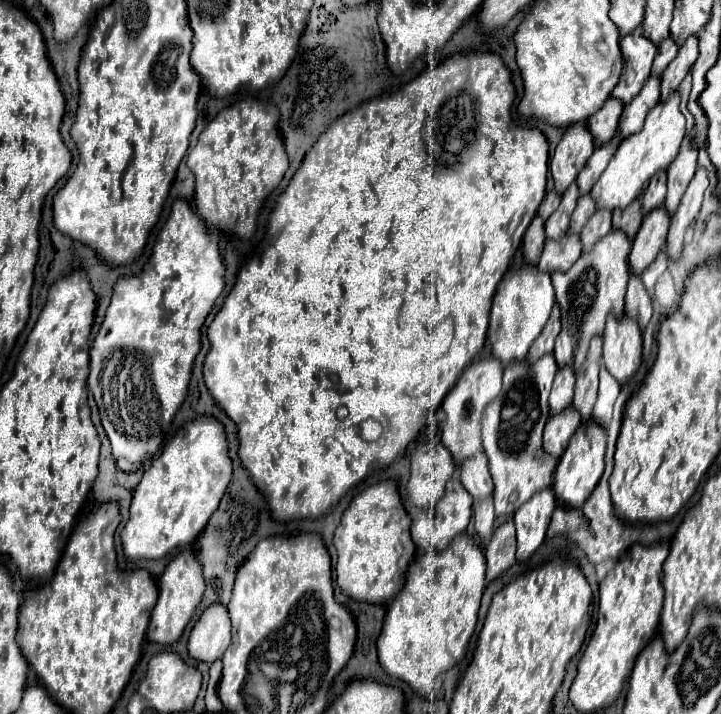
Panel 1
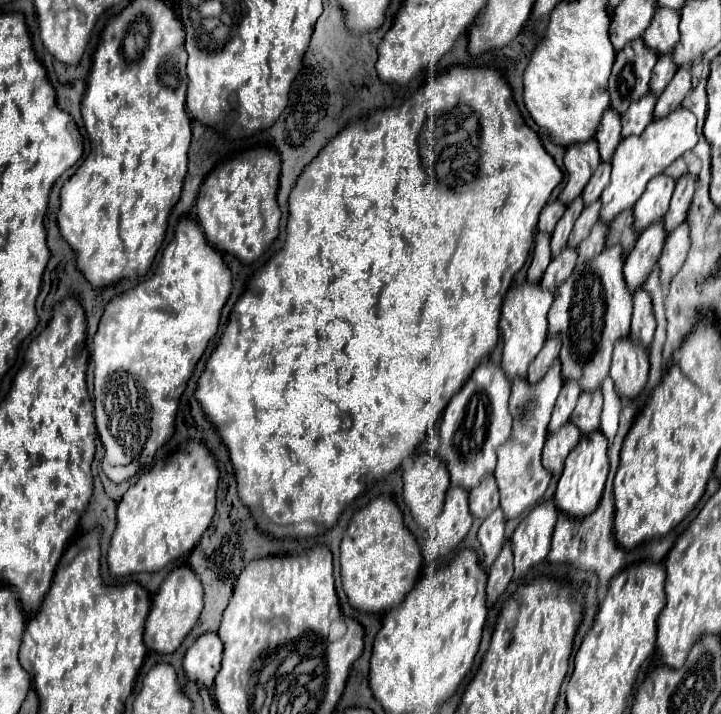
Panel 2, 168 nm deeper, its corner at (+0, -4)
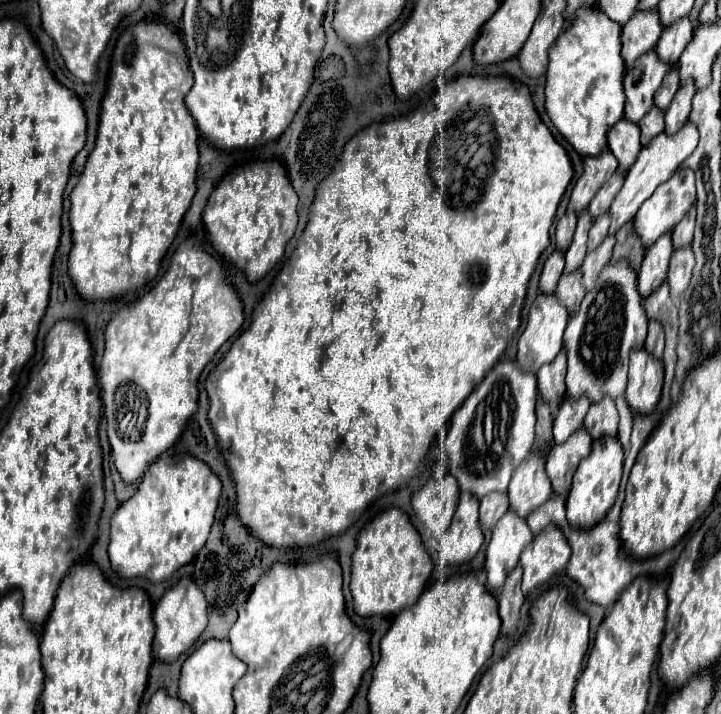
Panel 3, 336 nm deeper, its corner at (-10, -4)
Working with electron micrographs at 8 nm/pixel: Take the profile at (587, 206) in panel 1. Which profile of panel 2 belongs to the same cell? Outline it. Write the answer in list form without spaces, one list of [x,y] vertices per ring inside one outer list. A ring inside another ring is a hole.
[[[600,201],[588,205],[588,207],[582,211],[582,215],[578,217],[578,221],[576,221],[576,225],[574,225],[574,231],[572,231],[572,235],[570,235],[568,247],[576,249],[576,247],[590,235],[592,227],[598,223],[598,211],[600,211]]]

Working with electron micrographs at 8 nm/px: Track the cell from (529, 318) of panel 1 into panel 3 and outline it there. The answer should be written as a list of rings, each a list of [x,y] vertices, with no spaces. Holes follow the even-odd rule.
[[[538,293],[538,297],[534,299],[530,313],[528,313],[528,323],[524,333],[518,339],[518,353],[516,353],[516,361],[518,365],[528,371],[528,373],[536,373],[542,365],[550,363],[558,351],[562,349],[562,333],[568,321],[568,309],[554,297],[554,295],[544,295]]]

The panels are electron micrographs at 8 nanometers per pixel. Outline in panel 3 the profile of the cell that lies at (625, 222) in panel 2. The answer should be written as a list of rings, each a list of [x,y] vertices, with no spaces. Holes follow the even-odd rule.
[[[624,225],[618,233],[616,233],[616,247],[614,247],[614,255],[612,255],[612,261],[620,261],[620,259],[626,259],[630,261],[630,265],[634,269],[640,267],[642,263],[642,257],[644,257],[644,247],[640,247],[640,239],[634,231],[634,225]]]

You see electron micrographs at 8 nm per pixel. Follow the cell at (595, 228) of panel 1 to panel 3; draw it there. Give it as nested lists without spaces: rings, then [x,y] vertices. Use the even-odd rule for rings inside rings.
[[[612,235],[606,237],[606,241],[602,241],[602,245],[594,251],[590,251],[582,263],[582,277],[584,277],[584,285],[594,285],[598,273],[602,271],[602,267],[610,261],[612,257],[612,249],[616,245],[616,239]]]

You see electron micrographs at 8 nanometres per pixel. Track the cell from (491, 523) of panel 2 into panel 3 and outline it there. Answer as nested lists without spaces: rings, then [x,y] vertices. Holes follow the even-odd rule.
[[[508,511],[492,529],[492,539],[486,549],[486,585],[500,593],[506,575],[516,567],[522,549],[532,541],[532,531],[522,517]]]

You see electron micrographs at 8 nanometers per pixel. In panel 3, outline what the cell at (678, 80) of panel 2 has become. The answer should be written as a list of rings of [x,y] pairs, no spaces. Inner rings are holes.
[[[686,81],[686,83],[678,89],[678,93],[674,95],[670,107],[666,109],[666,129],[664,129],[664,133],[672,135],[672,133],[676,133],[676,131],[686,123],[686,119],[688,119],[688,115],[690,115],[690,111],[692,111],[690,101],[692,101],[694,93],[696,93],[694,81]]]

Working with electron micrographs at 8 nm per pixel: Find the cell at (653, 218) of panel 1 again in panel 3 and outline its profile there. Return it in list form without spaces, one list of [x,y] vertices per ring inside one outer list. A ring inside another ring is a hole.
[[[664,233],[654,245],[650,245],[650,249],[646,249],[642,267],[638,271],[638,291],[642,297],[648,297],[666,279],[672,251],[674,247],[670,233]]]

